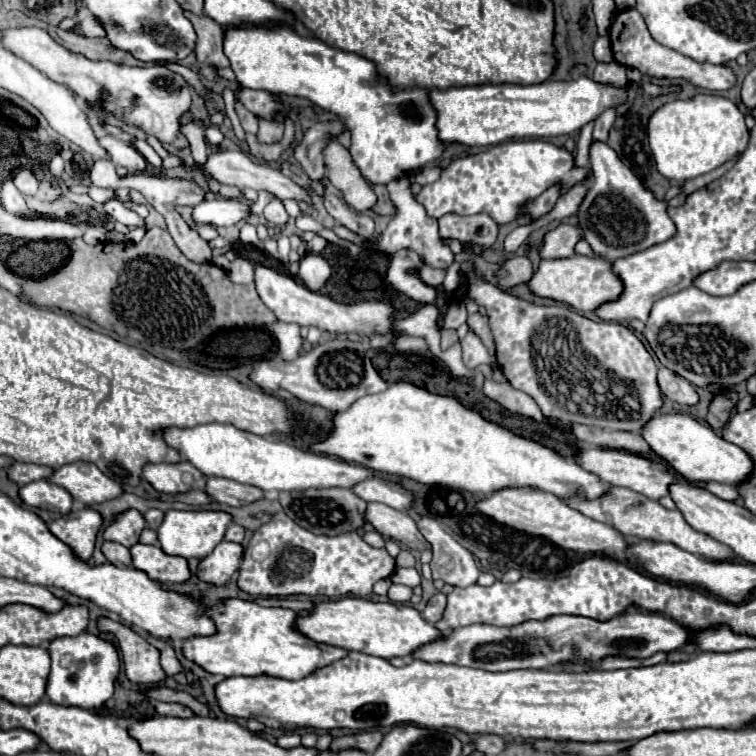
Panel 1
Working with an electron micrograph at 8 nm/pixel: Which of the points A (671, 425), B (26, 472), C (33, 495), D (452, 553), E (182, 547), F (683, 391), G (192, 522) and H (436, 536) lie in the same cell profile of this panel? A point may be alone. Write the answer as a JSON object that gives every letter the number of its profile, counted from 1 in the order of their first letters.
{"A":1,"B":2,"C":3,"D":4,"E":5,"F":6,"G":5,"H":4}

